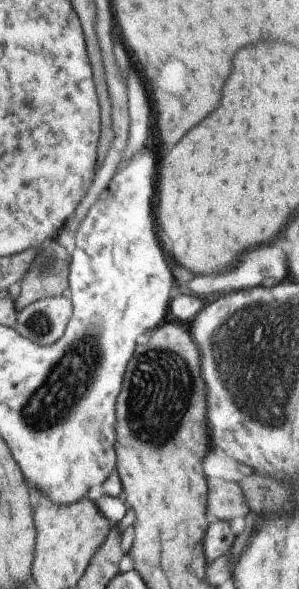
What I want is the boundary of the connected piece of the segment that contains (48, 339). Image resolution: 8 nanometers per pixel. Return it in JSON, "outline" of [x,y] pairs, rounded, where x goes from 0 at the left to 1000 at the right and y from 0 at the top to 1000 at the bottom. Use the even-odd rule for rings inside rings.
{"outline":[[[214,501],[130,508],[57,531],[54,564],[154,587],[207,574],[244,531],[237,509]]]}

